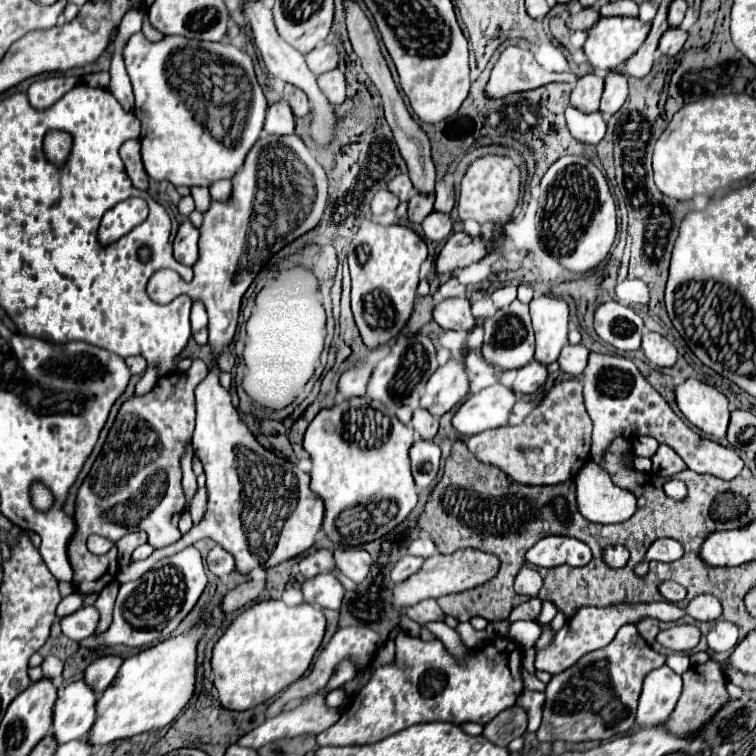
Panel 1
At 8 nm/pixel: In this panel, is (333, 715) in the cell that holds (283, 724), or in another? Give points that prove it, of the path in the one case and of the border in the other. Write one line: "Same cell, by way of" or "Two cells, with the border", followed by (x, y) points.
Same cell, by way of (322, 721)

